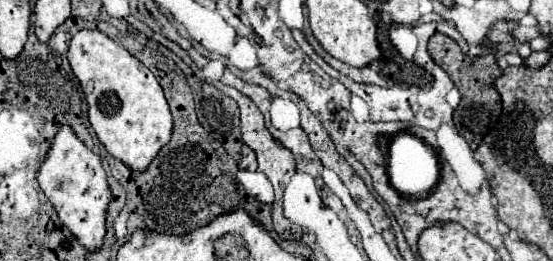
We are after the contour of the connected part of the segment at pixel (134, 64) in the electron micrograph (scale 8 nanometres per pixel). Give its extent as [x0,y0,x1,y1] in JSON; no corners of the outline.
[69,31,171,171]

